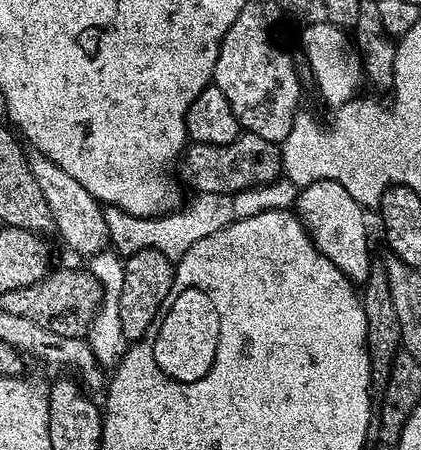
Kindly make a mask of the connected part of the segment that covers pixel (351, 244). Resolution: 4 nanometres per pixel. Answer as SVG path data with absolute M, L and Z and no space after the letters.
M322 180L299 191L294 205L295 213L312 236L312 242L330 264L344 273L354 284L363 284L372 271L373 259L368 259L368 226L364 223L365 207L361 206L342 184L334 180Z

